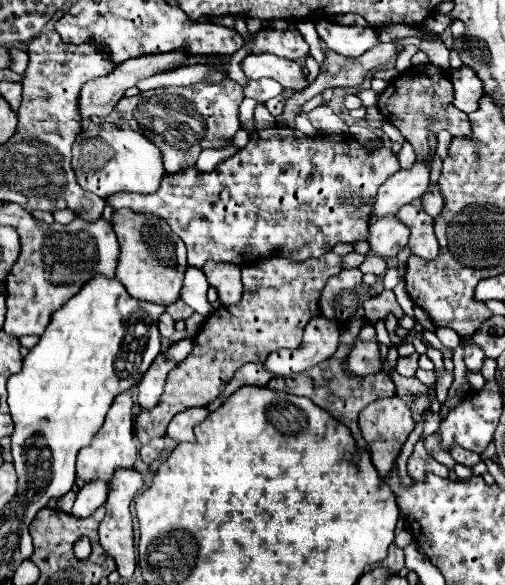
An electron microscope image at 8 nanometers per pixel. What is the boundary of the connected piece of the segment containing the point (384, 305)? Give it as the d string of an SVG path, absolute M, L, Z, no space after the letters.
M383 291L377 297L365 299L363 311L365 311L365 323L369 323L369 325L375 325L381 319L385 321L387 315L395 315L397 321L403 317L403 309L399 307L393 291Z

